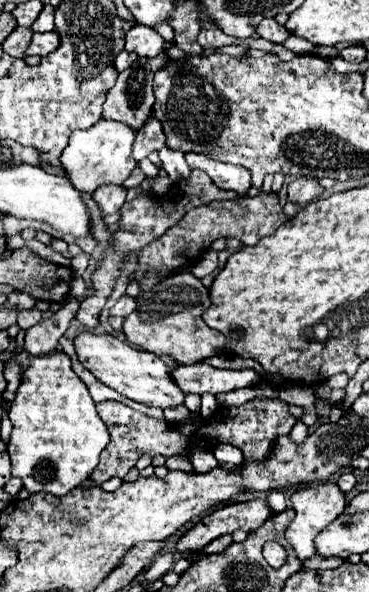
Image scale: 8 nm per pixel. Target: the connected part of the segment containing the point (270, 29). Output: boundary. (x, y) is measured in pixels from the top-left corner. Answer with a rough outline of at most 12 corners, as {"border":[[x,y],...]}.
{"border":[[266,18],[256,32],[270,42],[288,38],[286,28],[274,18]]}

